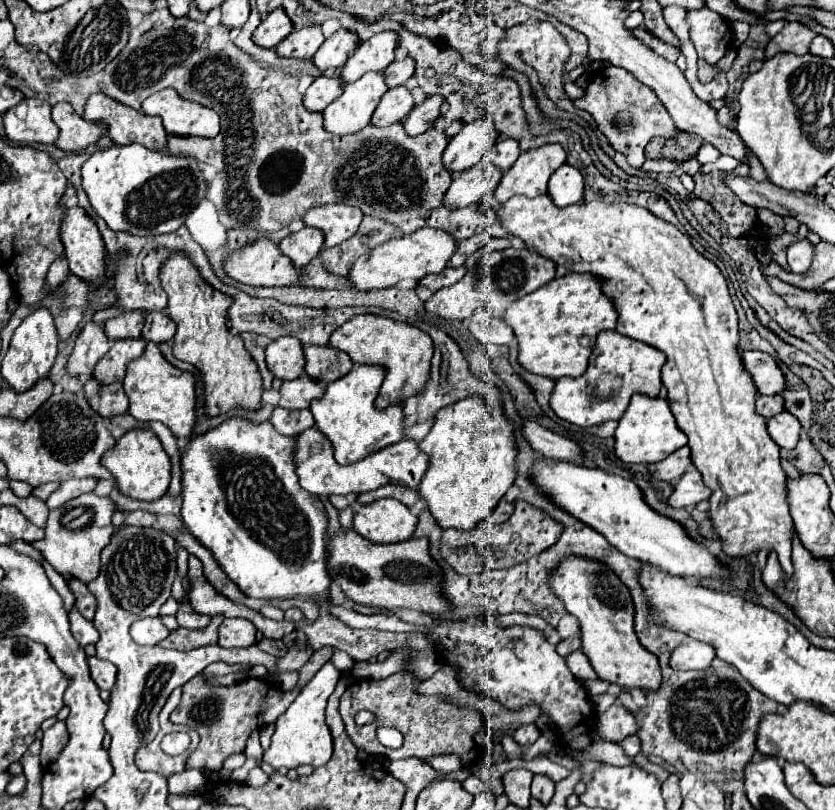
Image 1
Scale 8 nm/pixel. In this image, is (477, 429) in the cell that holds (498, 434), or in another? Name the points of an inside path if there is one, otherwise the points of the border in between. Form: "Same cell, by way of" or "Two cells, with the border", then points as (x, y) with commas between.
Same cell, by way of (485, 439)

